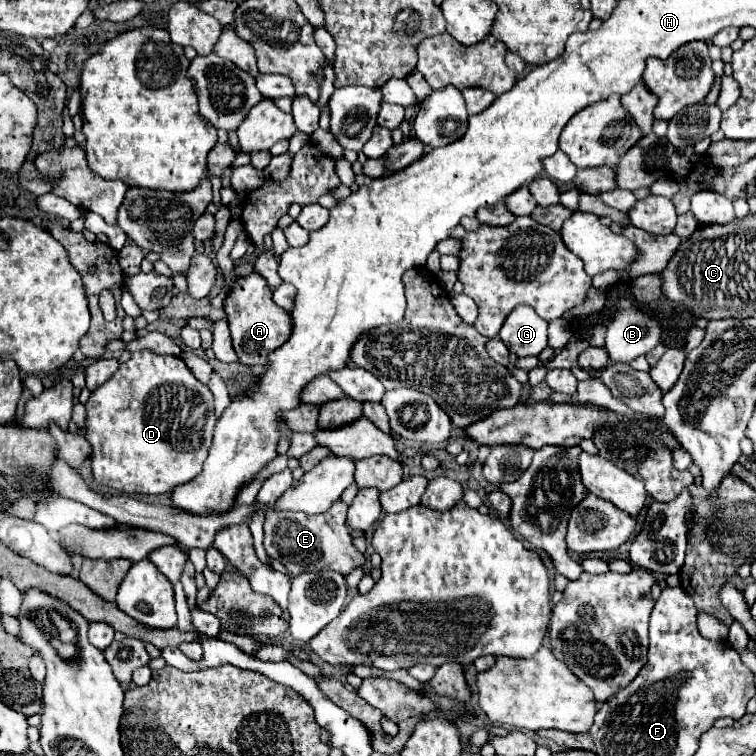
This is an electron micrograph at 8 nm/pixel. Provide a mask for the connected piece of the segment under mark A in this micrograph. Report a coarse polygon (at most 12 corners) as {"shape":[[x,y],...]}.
{"shape":[[255,271],[223,305],[239,361],[267,367],[291,335]]}

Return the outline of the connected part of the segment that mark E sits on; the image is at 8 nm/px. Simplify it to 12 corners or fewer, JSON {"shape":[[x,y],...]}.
{"shape":[[327,513],[265,515],[263,547],[289,575],[365,563],[345,523]]}

